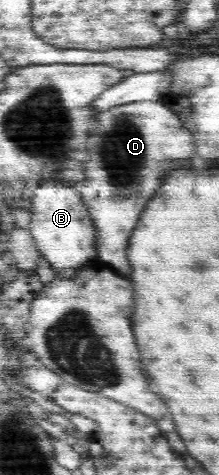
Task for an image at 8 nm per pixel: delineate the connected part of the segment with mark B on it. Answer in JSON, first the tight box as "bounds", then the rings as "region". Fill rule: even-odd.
{"bounds":[28,183,97,281],"region":[[[44,183],[33,193],[32,205],[32,221],[29,224],[28,231],[37,251],[42,251],[44,257],[50,261],[50,265],[54,267],[56,273],[62,273],[68,277],[68,281],[76,280],[80,276],[80,272],[76,274],[74,269],[70,267],[80,267],[86,261],[96,257],[97,232],[93,222],[90,220],[88,209],[82,203],[80,191],[76,187],[67,187],[63,183]]]}

